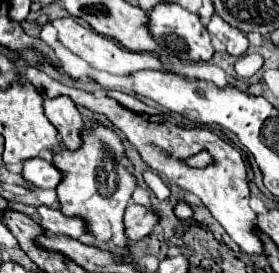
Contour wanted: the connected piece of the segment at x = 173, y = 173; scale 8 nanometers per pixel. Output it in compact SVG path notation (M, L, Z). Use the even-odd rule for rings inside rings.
M67 86L65 94L69 94L77 104L83 104L91 108L95 114L103 114L109 118L109 122L139 150L141 158L149 168L165 176L167 180L175 182L183 190L195 194L215 216L215 220L225 228L225 232L239 244L239 248L247 254L263 254L261 240L253 232L253 220L255 212L249 206L249 184L245 174L245 164L237 148L227 144L223 138L219 138L215 132L207 128L181 128L171 122L159 120L159 116L149 114L137 114L123 104L119 104L113 98L107 96L95 96L77 88ZM207 150L213 158L213 162L205 168L193 168L185 160L191 158L197 152Z

